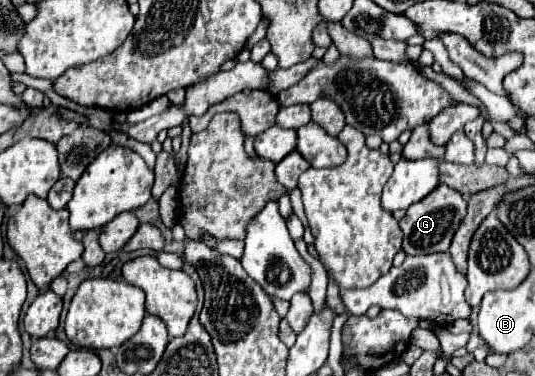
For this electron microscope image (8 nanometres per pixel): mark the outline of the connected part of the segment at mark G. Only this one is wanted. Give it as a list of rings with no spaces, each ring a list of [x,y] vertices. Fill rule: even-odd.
[[[437,185],[423,201],[411,205],[405,213],[405,217],[399,221],[405,239],[403,239],[403,251],[407,255],[425,255],[425,253],[435,253],[435,251],[449,251],[451,239],[455,235],[455,229],[467,215],[467,201],[465,197],[449,187],[449,185]]]

